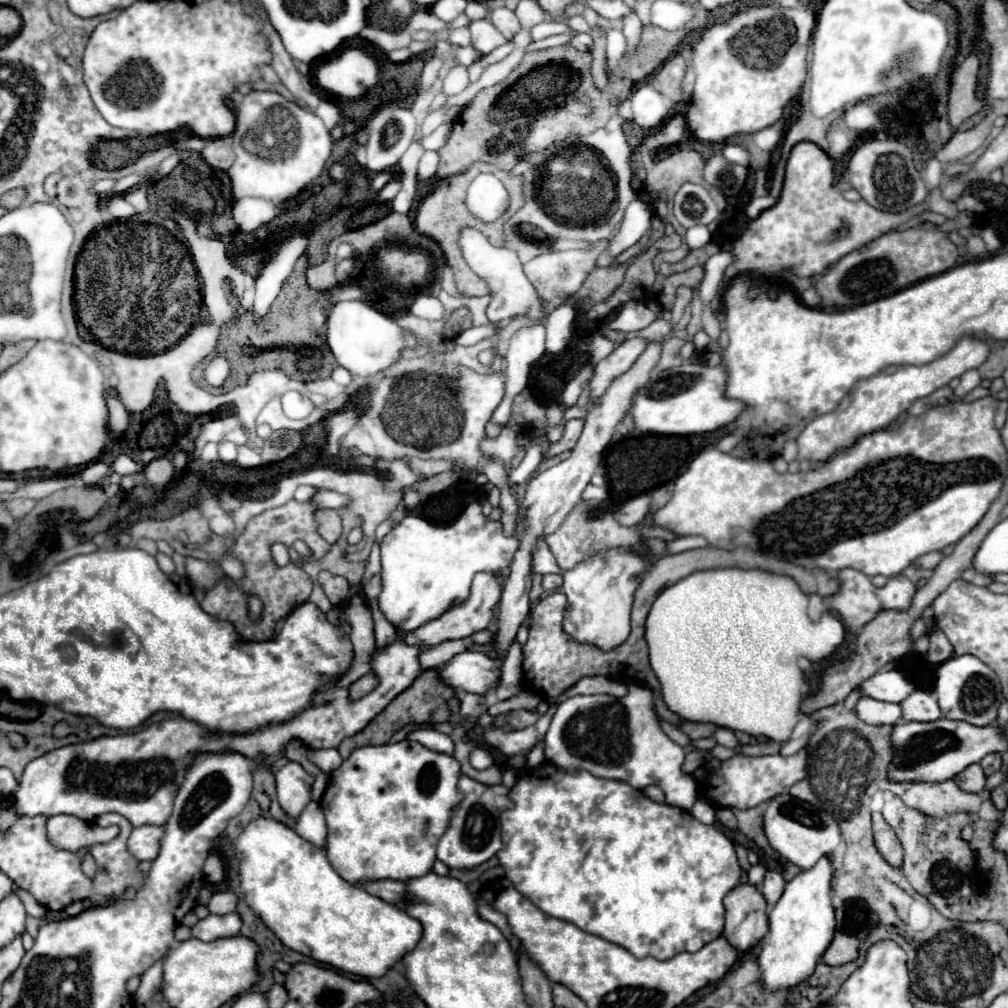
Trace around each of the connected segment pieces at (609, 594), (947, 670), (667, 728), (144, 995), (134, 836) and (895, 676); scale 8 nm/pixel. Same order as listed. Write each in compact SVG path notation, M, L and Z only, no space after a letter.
M627 547L607 549L573 569L563 571L563 593L569 599L563 621L565 631L575 637L575 641L595 643L599 649L613 649L621 645L629 637L629 611L633 605L633 595L649 563L649 559L643 559Z
M955 655L949 657L939 669L935 677L935 695L941 707L943 717L961 719L977 727L991 725L997 719L997 709L1003 701L999 677L983 665L975 655Z
M659 717L659 722L661 728L670 739L672 739L673 741L675 741L676 743L678 743L683 747L687 747L687 748L690 747L691 740L685 733L675 728L672 724L663 721L660 717Z
M159 961L151 969L147 969L147 973L141 977L141 985L133 999L137 1003L149 1003L153 993L161 987L161 975L163 975L163 969L161 969L161 961Z
M143 825L131 831L127 849L137 861L153 861L155 853L159 853L159 837L163 837L163 827Z
M877 671L873 677L865 679L859 685L861 695L867 697L875 697L881 701L889 701L889 703L899 703L903 701L903 697L907 697L907 693L911 693L913 683L899 671Z

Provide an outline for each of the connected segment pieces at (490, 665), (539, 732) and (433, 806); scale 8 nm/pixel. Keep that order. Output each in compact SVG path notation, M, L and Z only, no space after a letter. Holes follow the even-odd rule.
M465 649L463 653L453 655L447 663L437 667L439 681L453 687L463 689L469 693L485 693L491 683L499 681L501 665L495 665L489 655Z
M557 705L551 707L545 715L541 715L535 725L529 725L521 731L509 731L507 733L495 725L485 727L485 741L487 741L487 745L501 749L501 753L507 757L513 757L519 753L529 753L539 741L543 741L555 709L557 709Z
M403 739L391 745L355 749L331 771L327 791L319 801L327 819L327 857L333 869L355 885L363 877L391 877L399 881L401 871L405 879L429 873L435 861L435 845L443 827L447 827L451 809L463 801L463 793L457 789L459 775L461 765L455 757L431 751L417 741ZM419 817L423 819L421 833L417 823L415 829L409 825L409 819Z

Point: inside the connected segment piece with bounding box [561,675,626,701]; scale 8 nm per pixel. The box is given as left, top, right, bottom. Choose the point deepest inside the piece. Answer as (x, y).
(599, 684)

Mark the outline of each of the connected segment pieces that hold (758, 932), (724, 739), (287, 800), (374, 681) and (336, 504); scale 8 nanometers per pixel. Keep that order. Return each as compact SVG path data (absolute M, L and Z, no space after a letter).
M741 883L725 897L725 909L727 909L727 917L725 917L723 937L737 951L749 951L751 947L759 945L767 933L767 923L769 923L767 921L767 901L763 901L761 891L749 883Z
M721 727L721 729L715 731L713 737L715 737L715 741L717 741L719 745L723 745L723 747L731 747L731 749L733 749L733 747L739 745L739 741L737 741L737 737L735 737L735 733L733 733L731 729L723 729L723 727Z
M289 761L275 773L277 777L277 797L283 811L297 817L305 805L311 801L313 777L295 761Z
M367 673L365 677L361 677L359 681L355 681L353 683L353 687L349 689L349 697L351 697L351 701L355 701L355 699L359 699L359 697L363 697L363 695L367 695L369 691L373 691L375 687L379 685L379 679L371 673Z
M317 491L311 501L319 509L341 509L349 503L349 497L341 493L333 493L333 491Z

